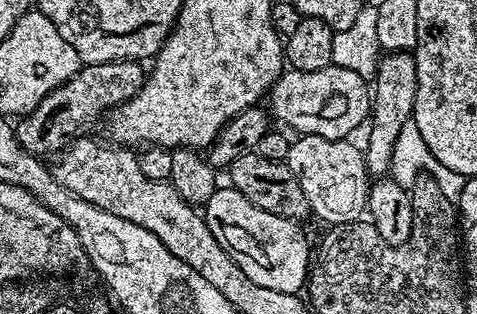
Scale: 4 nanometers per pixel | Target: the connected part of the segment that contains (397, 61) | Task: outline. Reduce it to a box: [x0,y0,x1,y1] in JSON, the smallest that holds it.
[362,51,417,177]

